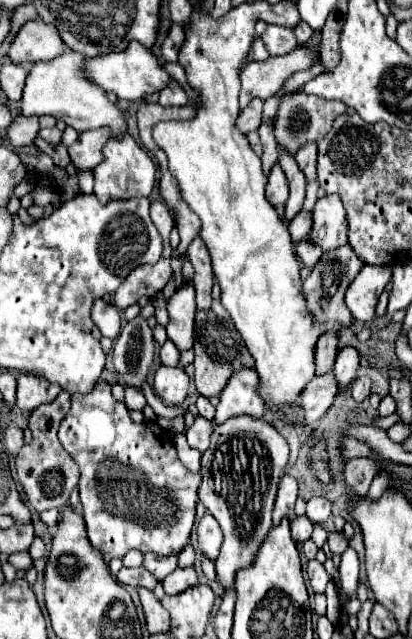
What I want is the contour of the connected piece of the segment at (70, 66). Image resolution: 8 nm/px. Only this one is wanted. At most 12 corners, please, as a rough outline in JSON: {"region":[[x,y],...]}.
{"region":[[83,55],[35,63],[23,115],[127,133],[115,103],[79,73]]}

